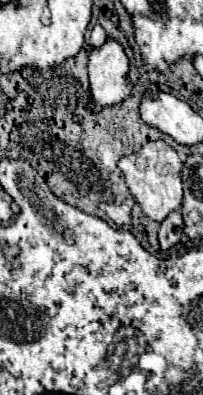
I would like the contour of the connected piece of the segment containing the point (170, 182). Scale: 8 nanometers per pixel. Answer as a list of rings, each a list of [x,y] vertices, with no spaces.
[[[151,141],[147,143],[139,153],[127,155],[119,161],[119,169],[125,175],[127,187],[131,195],[135,197],[137,205],[143,209],[143,213],[161,223],[171,211],[181,209],[183,203],[183,183],[181,183],[181,169],[183,163],[173,147],[169,147],[165,141]]]

